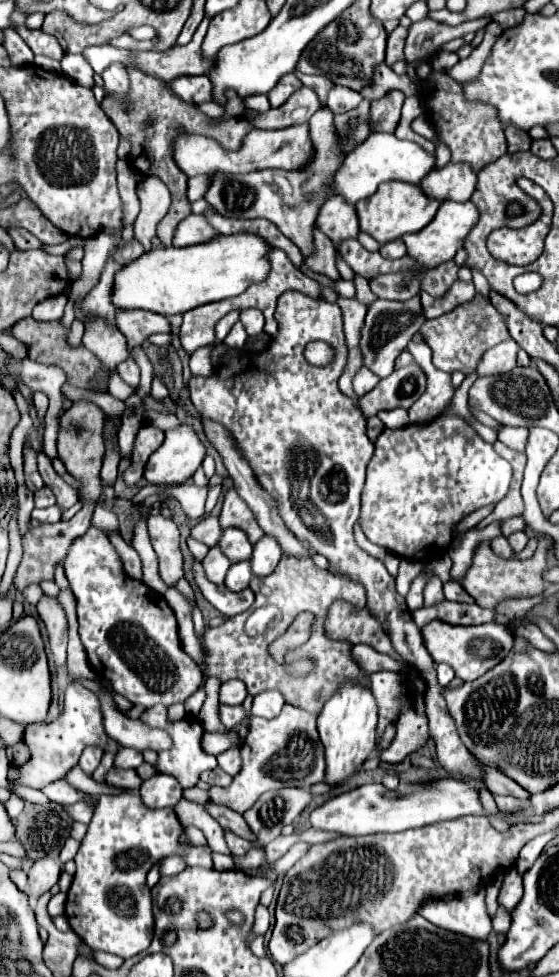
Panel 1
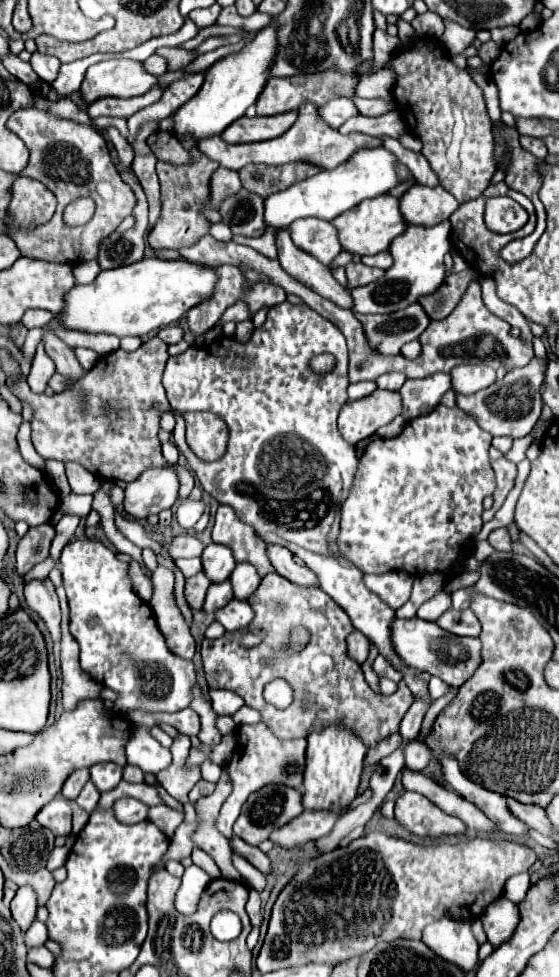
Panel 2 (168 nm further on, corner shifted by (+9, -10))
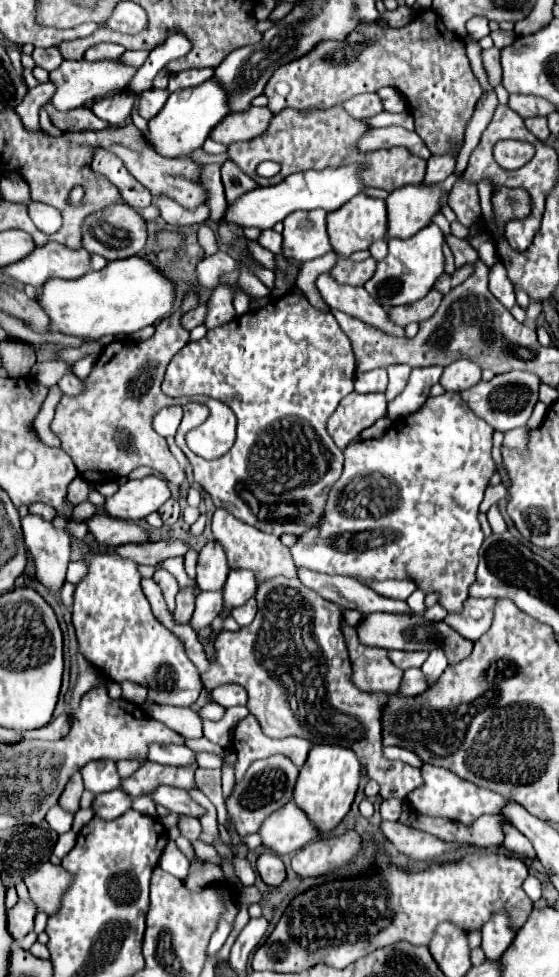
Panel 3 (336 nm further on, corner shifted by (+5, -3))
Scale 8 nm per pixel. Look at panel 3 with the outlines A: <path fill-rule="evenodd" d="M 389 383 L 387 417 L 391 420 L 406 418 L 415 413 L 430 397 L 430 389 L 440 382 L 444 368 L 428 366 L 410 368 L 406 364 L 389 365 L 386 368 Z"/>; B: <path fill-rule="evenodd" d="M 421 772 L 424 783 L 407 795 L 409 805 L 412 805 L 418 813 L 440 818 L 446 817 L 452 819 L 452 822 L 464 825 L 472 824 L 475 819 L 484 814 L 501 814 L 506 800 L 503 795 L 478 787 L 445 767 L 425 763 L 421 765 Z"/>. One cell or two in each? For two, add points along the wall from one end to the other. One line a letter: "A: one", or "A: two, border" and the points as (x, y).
A: two, border (412, 368), (405, 386), (389, 402)
B: one

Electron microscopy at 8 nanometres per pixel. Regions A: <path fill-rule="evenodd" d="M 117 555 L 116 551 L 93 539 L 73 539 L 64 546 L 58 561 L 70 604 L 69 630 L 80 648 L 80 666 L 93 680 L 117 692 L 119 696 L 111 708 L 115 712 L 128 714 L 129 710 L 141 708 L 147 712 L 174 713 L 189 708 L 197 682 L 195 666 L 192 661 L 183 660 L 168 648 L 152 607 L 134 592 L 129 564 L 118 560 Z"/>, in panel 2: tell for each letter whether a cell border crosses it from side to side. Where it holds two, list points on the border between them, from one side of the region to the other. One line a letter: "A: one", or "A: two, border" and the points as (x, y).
A: one

